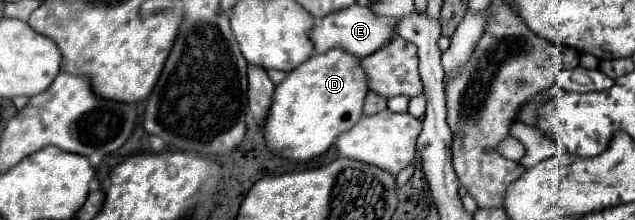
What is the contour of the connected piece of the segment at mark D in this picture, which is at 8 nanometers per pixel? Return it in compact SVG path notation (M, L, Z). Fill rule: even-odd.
M330 49L328 53L316 53L276 87L268 119L264 123L266 143L274 153L294 159L308 161L328 151L332 141L352 129L362 119L364 99L368 95L368 79L360 59L344 49Z

